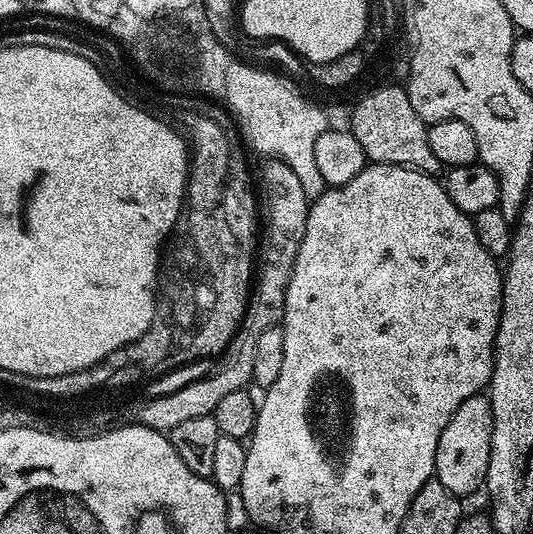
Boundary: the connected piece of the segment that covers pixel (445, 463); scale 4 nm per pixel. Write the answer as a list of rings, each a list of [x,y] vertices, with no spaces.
[[[487,395],[471,396],[454,410],[450,422],[446,422],[446,430],[442,430],[442,438],[438,438],[436,451],[435,479],[450,490],[450,494],[467,498],[471,492],[481,491],[488,479],[490,466],[490,442],[494,430],[494,414],[492,402]]]

